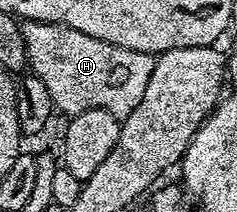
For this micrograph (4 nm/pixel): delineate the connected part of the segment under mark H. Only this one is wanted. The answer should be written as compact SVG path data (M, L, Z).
M25 21L21 23L21 36L28 70L47 85L54 108L65 117L101 109L119 120L126 119L139 105L147 81L151 81L154 56L87 37L61 23Z

